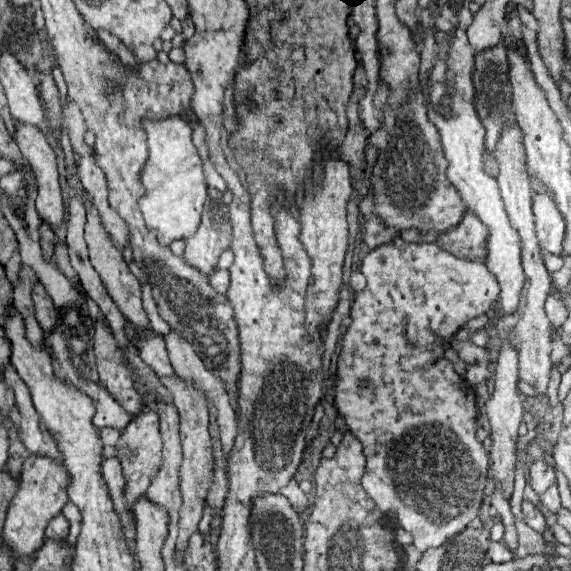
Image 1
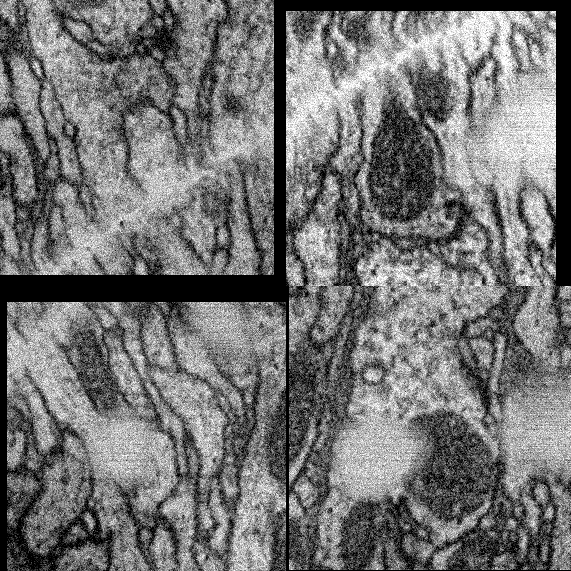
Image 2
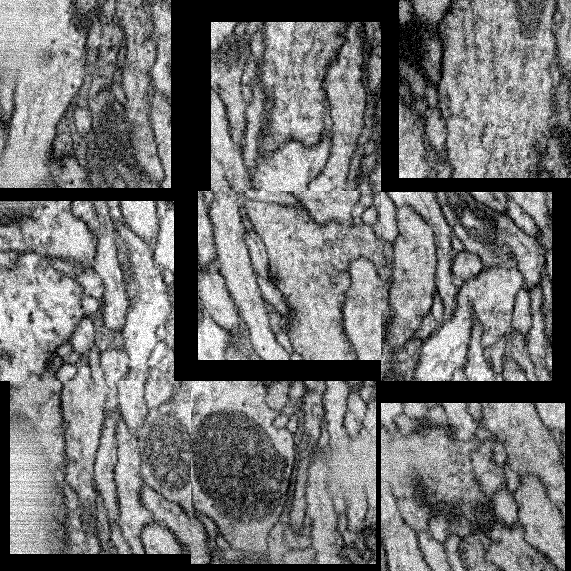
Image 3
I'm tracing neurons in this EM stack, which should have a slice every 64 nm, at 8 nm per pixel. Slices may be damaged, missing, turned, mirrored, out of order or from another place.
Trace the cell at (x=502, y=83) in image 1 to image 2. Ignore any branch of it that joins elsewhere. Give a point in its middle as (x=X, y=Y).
(x=483, y=85)

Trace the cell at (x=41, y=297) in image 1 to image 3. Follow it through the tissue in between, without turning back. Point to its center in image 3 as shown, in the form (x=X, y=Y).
(x=432, y=551)

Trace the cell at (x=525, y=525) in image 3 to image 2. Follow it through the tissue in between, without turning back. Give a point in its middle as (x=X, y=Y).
(x=194, y=356)

